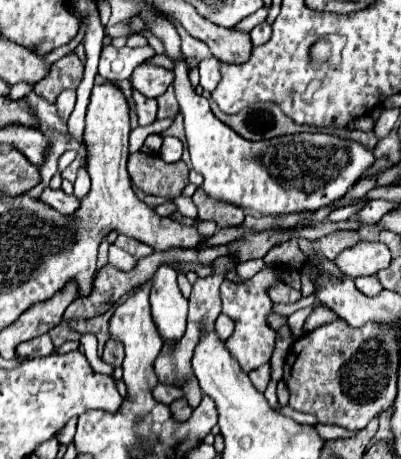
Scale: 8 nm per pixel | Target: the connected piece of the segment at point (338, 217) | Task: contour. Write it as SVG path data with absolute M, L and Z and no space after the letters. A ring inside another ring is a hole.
M360 200L357 204L348 205L346 207L334 210L328 216L328 219L332 222L339 222L348 219L352 214L357 213L365 205L368 204L368 200Z

